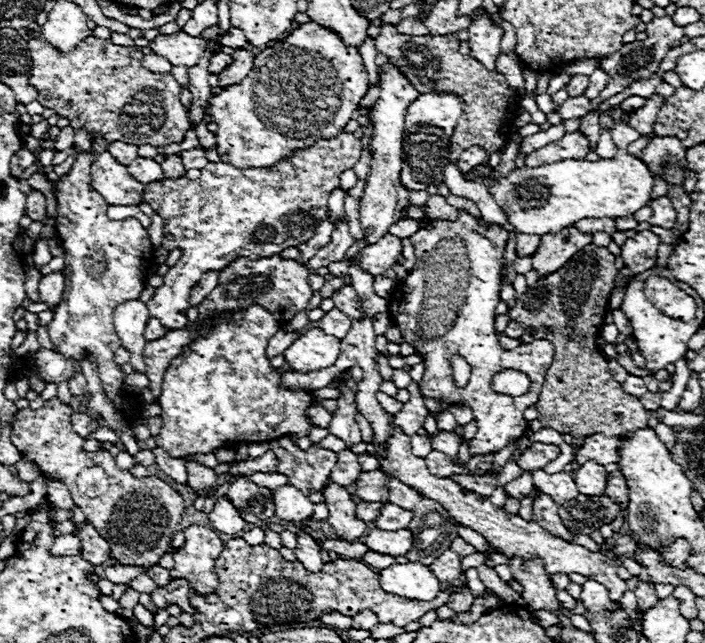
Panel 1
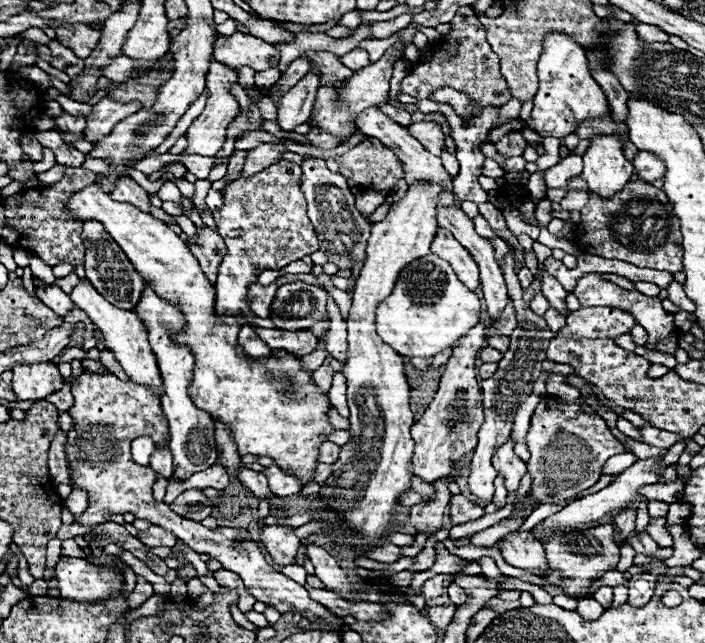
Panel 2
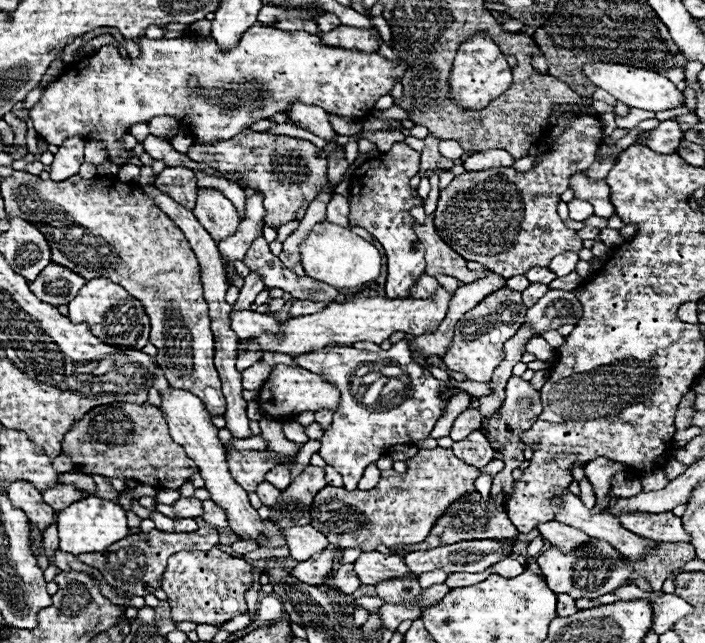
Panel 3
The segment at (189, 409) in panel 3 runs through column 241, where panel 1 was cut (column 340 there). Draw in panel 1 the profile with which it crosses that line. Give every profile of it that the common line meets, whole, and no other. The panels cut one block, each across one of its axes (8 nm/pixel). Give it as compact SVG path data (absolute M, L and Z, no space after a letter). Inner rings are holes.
M330 482L324 488L324 504L328 506L328 524L342 540L354 542L364 534L366 524L354 516L356 504L346 488Z

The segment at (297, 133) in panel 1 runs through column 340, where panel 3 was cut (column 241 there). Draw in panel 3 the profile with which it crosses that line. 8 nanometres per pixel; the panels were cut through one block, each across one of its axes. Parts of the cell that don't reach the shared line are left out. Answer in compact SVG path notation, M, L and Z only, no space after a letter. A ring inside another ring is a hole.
M254 24L254 28L250 28L250 30L242 36L240 44L238 44L234 50L230 50L230 52L220 52L218 44L216 44L212 38L208 38L208 36L186 36L186 38L162 38L158 40L142 36L139 48L141 50L139 58L133 59L133 61L122 61L123 58L120 56L120 52L118 52L114 46L102 46L92 58L86 58L86 60L74 64L74 66L72 66L70 70L66 70L60 78L56 78L56 80L42 92L40 102L30 110L30 118L32 118L32 122L34 122L34 128L36 128L38 136L40 136L42 140L46 140L48 144L56 144L56 146L62 146L62 142L64 142L68 136L76 136L76 134L78 134L78 136L84 136L86 140L102 140L102 142L106 142L106 146L108 146L108 160L110 160L112 164L116 164L116 166L122 166L122 164L128 164L130 150L122 148L120 138L122 138L134 124L138 124L138 122L150 122L154 116L172 116L172 118L182 120L184 114L190 114L192 120L194 120L194 124L192 124L192 134L194 134L194 138L196 138L198 142L230 140L230 136L236 136L236 134L248 130L250 124L254 124L254 122L258 122L258 120L264 120L264 118L272 118L272 116L278 114L278 112L284 112L284 110L288 108L288 104L294 102L296 98L302 100L304 104L318 104L318 106L322 106L326 112L332 112L332 114L338 114L338 116L364 118L364 116L370 114L370 110L374 108L374 104L378 102L378 98L390 94L392 88L394 88L394 84L400 82L400 80L404 78L406 70L408 70L408 66L406 66L404 60L392 62L392 60L380 56L378 52L370 52L370 54L368 54L368 52L334 48L334 46L326 46L326 44L322 42L322 38L316 36L316 34L308 34L308 32L284 32L284 30L270 28L270 26L260 26L260 24ZM190 74L194 74L194 76L198 78L198 82L200 82L198 88L188 88L188 76L190 76Z

